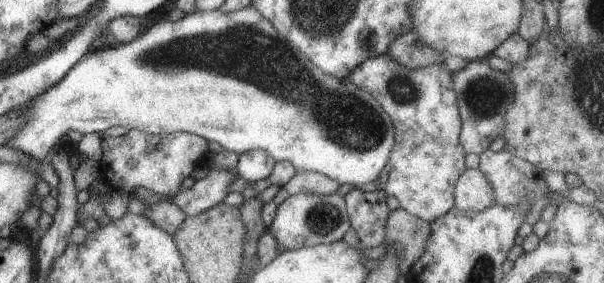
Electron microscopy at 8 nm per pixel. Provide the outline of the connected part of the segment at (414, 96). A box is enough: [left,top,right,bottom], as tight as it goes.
[348,53,468,223]

